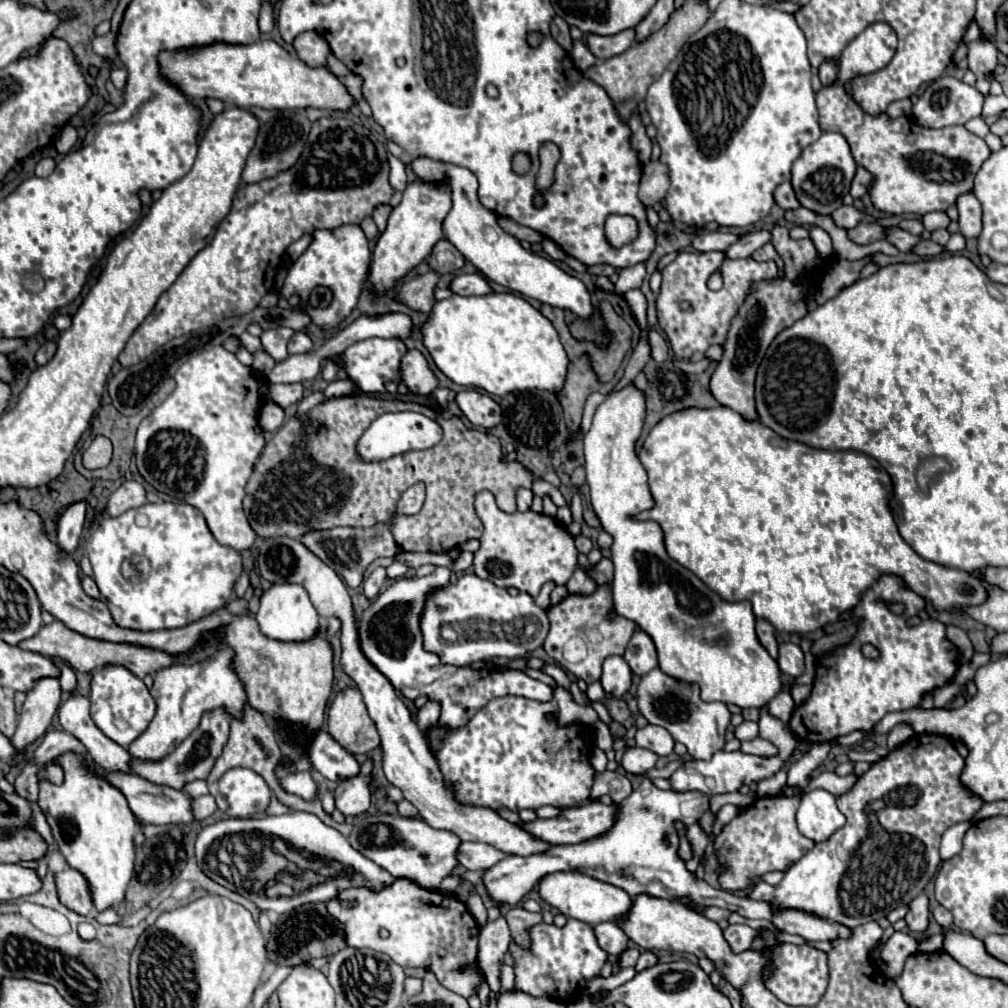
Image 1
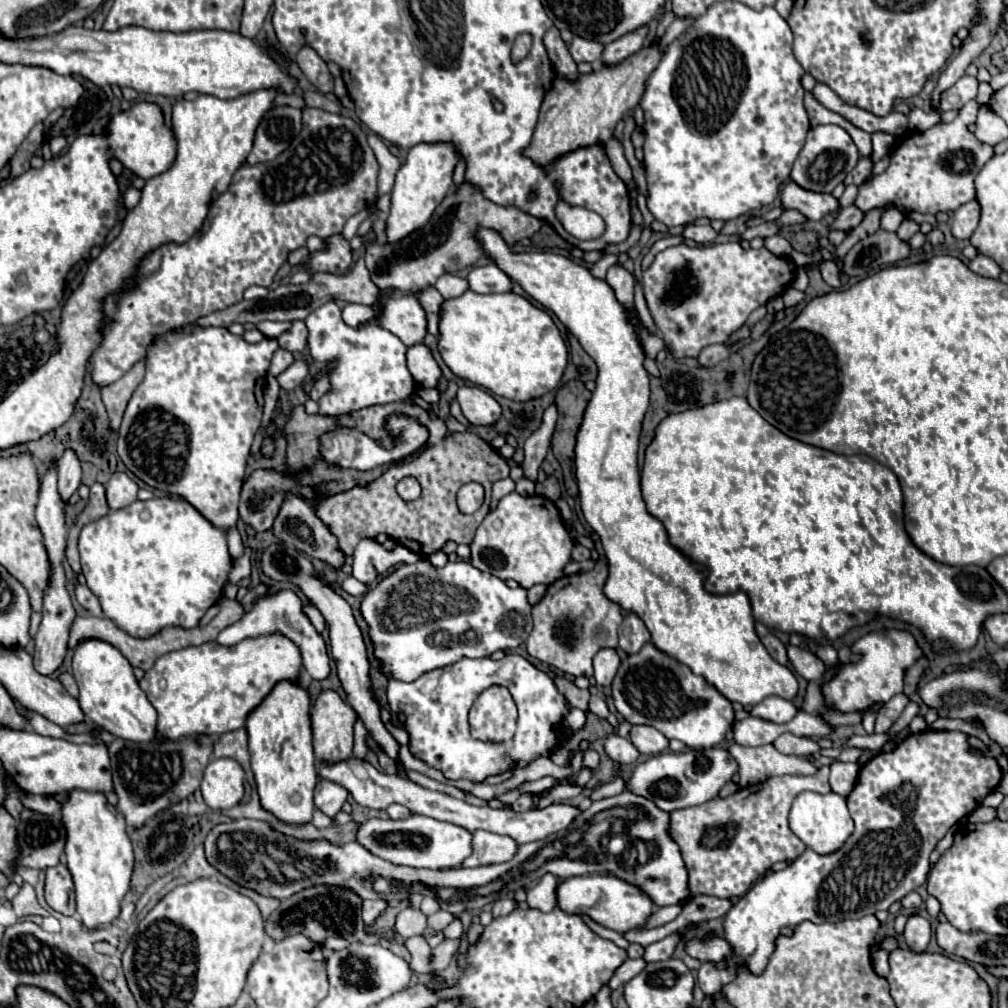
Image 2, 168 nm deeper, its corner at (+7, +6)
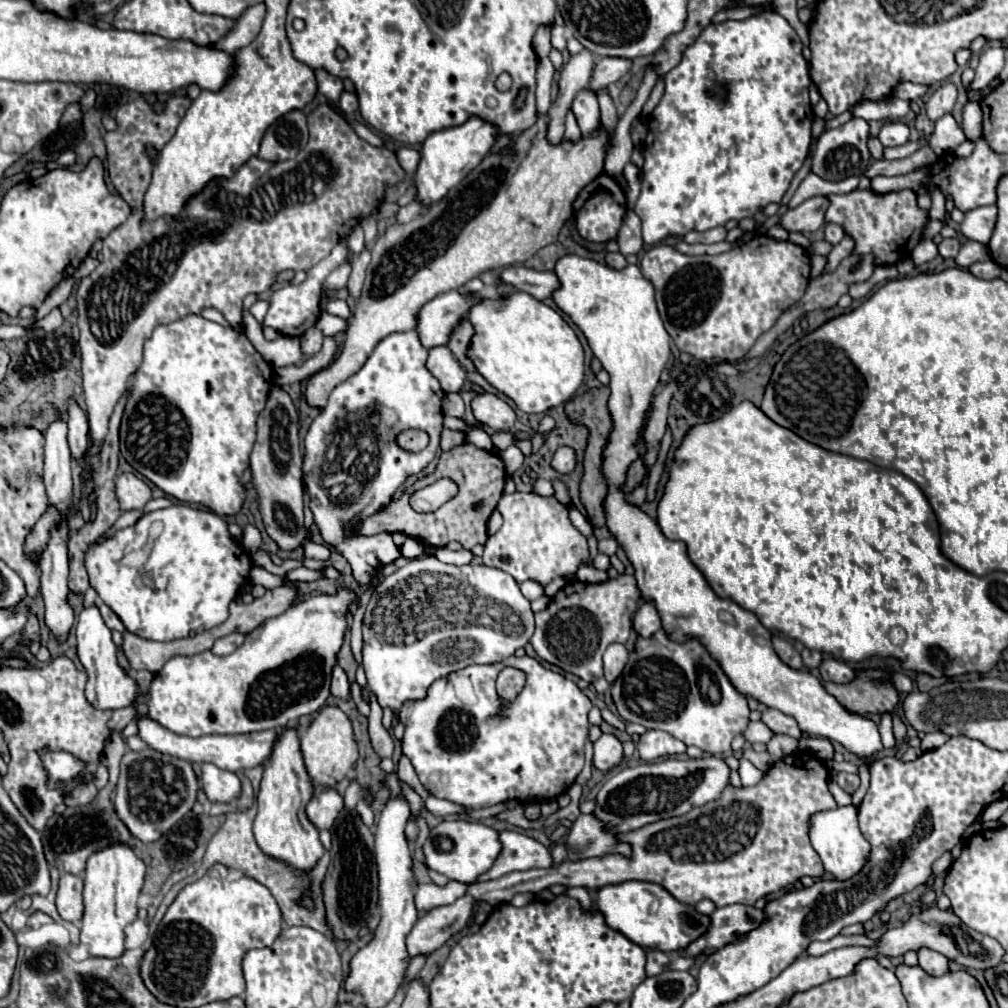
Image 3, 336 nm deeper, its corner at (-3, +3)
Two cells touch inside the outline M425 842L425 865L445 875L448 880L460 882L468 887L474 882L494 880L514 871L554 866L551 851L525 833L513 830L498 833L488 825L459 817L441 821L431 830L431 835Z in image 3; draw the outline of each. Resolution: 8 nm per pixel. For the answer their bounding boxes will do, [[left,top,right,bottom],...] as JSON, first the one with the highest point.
[[423,817,502,887],[477,830,554,882]]

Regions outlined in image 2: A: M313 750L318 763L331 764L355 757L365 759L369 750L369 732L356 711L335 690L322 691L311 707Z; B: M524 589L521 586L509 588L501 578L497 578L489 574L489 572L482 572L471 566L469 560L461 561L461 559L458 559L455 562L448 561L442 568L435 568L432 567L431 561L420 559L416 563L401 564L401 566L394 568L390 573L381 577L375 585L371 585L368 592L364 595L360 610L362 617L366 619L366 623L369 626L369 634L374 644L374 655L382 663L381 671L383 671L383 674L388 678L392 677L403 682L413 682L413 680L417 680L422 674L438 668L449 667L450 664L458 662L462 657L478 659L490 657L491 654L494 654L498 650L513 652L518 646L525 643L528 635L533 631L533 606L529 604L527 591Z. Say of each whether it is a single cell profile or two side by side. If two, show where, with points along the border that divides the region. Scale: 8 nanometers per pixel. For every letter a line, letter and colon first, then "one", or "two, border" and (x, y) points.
A: two, border (357, 717), (353, 725), (353, 756)
B: one

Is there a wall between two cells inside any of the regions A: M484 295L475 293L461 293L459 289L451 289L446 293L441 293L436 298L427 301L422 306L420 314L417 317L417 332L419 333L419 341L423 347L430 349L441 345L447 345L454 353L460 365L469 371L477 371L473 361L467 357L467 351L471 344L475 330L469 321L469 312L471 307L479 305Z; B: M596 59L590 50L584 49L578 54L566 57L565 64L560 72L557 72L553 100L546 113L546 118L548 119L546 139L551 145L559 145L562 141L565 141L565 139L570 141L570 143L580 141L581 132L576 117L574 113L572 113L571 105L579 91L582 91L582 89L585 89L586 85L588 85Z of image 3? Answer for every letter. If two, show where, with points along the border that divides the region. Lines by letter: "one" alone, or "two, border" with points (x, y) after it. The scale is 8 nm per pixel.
A: two, border (468, 318), (465, 317), (450, 332), (447, 344)
B: two, border (571, 110), (565, 115), (564, 120), (564, 136), (566, 138)

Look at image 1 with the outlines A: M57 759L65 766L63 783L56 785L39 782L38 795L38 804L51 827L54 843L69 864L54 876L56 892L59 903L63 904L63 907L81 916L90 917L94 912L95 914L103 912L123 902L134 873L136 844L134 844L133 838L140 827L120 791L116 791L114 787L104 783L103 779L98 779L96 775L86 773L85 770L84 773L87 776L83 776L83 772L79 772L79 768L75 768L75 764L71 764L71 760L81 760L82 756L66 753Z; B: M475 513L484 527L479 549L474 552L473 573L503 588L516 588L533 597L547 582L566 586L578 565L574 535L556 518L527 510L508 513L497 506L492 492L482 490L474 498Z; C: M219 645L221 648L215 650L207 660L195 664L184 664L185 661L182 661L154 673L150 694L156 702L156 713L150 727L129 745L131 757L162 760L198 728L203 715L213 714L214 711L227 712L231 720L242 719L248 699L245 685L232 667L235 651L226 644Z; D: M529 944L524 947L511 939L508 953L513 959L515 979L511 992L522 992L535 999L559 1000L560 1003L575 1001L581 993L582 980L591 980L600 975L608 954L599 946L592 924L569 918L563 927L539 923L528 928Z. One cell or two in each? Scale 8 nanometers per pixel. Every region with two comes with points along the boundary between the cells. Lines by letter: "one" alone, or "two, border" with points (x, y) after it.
A: two, border (68, 867), (76, 869), (84, 877), (90, 892), (94, 911)
B: one
C: one
D: one

